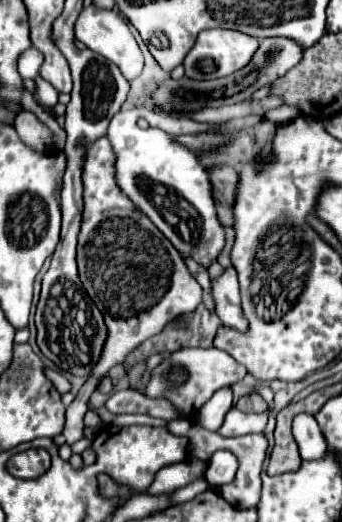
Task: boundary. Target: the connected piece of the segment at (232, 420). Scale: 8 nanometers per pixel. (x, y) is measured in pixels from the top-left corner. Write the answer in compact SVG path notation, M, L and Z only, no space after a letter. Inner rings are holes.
M236 406L230 408L230 412L224 418L222 428L218 430L222 436L246 436L246 434L258 434L266 428L268 412L260 414L244 414Z

